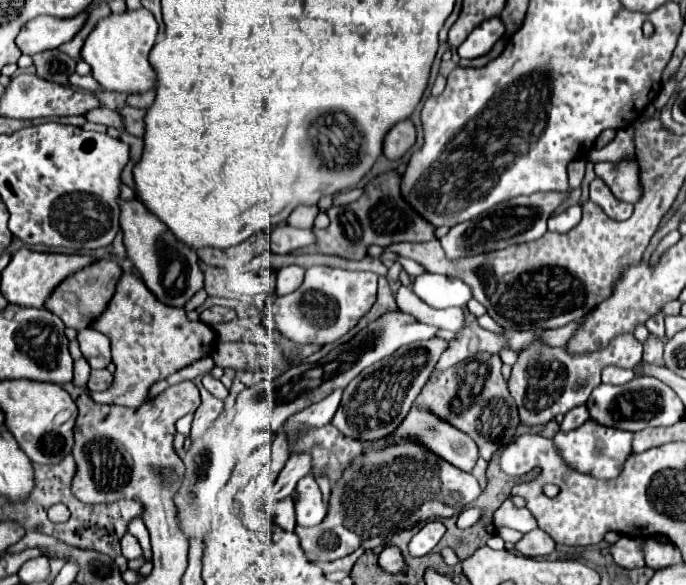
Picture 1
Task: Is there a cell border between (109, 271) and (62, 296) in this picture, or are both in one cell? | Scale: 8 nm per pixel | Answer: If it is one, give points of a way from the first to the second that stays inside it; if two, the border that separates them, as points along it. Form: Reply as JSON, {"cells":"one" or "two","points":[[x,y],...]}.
{"cells":"one","points":[[84,291]]}

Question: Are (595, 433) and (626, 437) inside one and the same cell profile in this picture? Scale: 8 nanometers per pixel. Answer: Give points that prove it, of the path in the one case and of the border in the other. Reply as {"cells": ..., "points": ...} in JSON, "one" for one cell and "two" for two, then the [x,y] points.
{"cells":"one","points":[[612,440]]}

